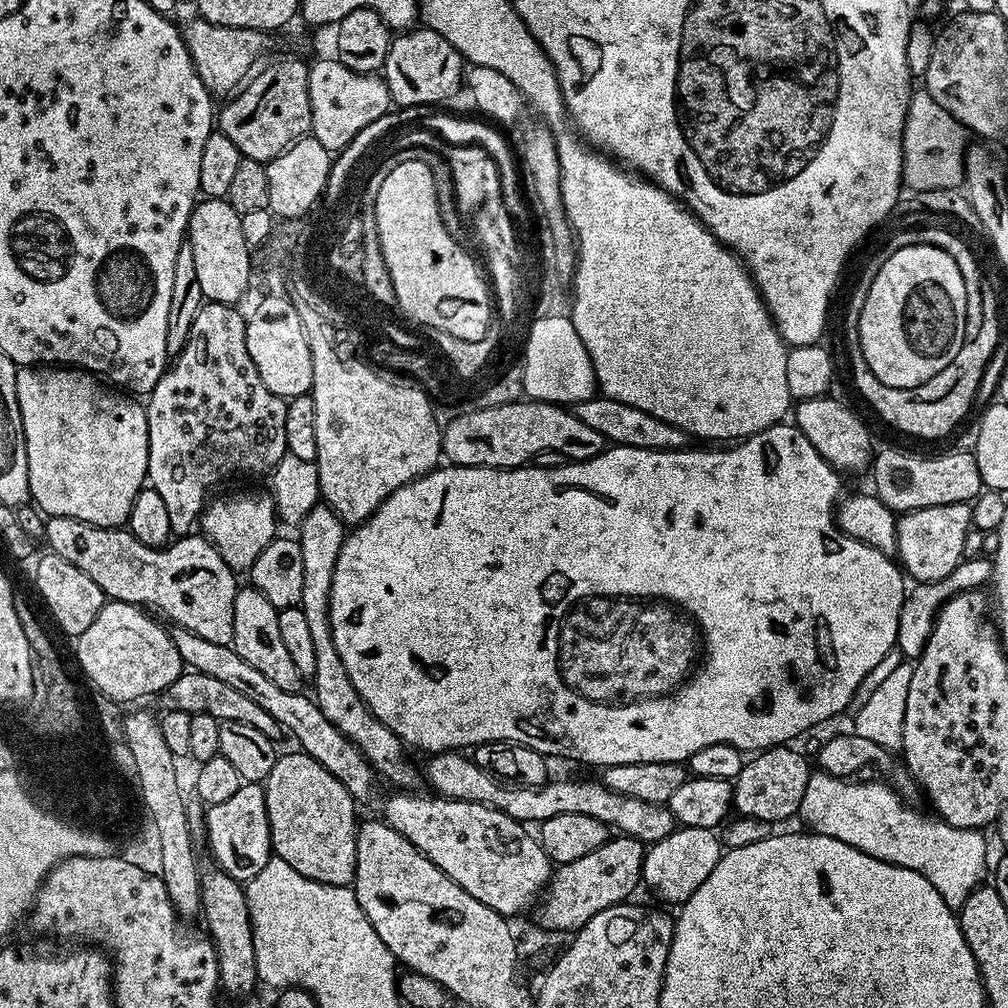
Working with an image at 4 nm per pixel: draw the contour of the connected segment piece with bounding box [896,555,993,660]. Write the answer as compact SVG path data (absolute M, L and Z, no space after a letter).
M979 555L976 558L967 557L960 561L944 579L936 580L933 583L915 583L905 593L902 610L899 611L898 634L896 645L900 654L905 659L919 659L926 642L932 633L936 621L936 614L941 606L958 593L977 591L991 581L993 564L991 557Z

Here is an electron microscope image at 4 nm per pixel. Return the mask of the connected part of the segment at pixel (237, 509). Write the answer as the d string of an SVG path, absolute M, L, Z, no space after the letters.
M267 491L248 492L245 496L228 496L225 500L215 500L205 507L198 521L203 535L208 537L208 541L232 569L251 569L258 554L262 554L262 550L266 550L266 546L277 539L278 517L274 500Z

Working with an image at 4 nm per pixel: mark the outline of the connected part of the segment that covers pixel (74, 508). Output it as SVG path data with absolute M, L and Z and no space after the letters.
M75 366L16 369L16 397L28 455L28 490L36 507L48 516L69 516L100 528L119 528L127 525L134 498L146 484L148 414L145 405L136 401L139 399L103 386L108 387L93 373Z

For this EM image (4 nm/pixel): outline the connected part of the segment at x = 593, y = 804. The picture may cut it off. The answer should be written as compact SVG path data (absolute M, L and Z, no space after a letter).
M460 750L438 752L427 757L428 765L422 768L422 776L433 793L450 800L472 800L476 804L487 804L505 812L510 818L532 826L555 818L557 814L590 814L609 829L625 836L633 836L646 846L651 846L666 838L678 828L672 811L665 805L642 802L626 794L610 790L599 779L596 780L555 780L549 779L538 788L521 788L501 782L491 772L476 765L471 755Z

